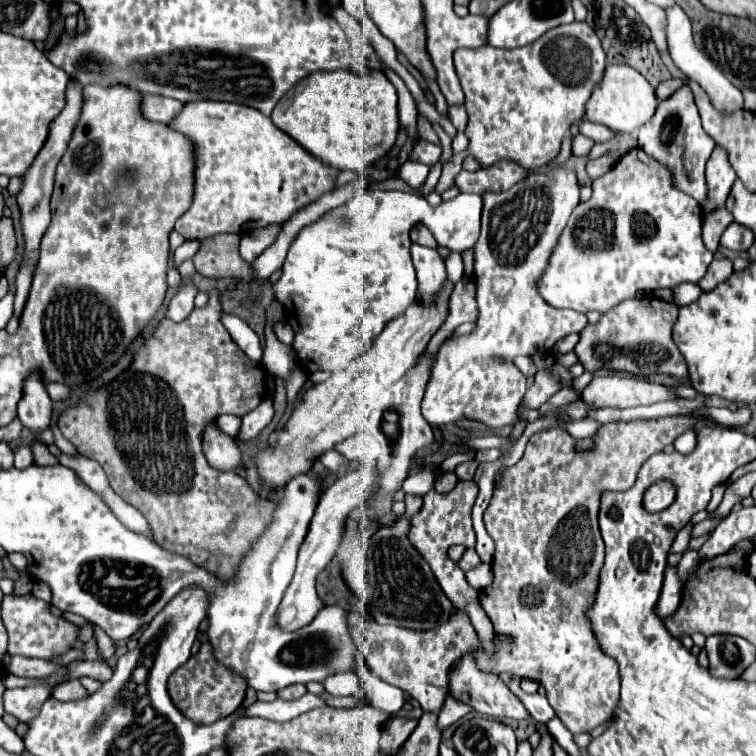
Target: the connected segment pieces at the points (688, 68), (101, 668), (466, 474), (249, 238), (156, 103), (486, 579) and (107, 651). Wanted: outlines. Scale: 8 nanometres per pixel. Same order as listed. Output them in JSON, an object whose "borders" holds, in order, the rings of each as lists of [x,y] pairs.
{"borders":[[[[673,6],[667,10],[667,42],[669,42],[669,52],[673,62],[679,66],[679,70],[687,76],[697,80],[705,92],[711,96],[715,108],[723,108],[723,112],[731,112],[743,106],[743,94],[739,88],[735,88],[725,76],[723,72],[719,72],[711,60],[707,60],[707,56],[703,56],[703,52],[699,52],[699,48],[695,48],[693,44],[693,36],[691,36],[691,22],[687,18],[687,14],[683,14],[683,10],[679,6]]],[[[95,660],[95,662],[75,662],[71,666],[71,670],[73,670],[73,678],[89,676],[89,678],[95,678],[99,682],[109,680],[111,674],[113,674],[113,670],[103,660]]],[[[467,460],[467,462],[457,464],[455,474],[457,474],[459,480],[471,480],[473,474],[475,474],[475,470],[477,470],[477,460]]],[[[267,226],[267,228],[261,228],[261,230],[255,230],[255,232],[249,232],[241,238],[241,246],[239,246],[239,254],[243,256],[243,260],[247,260],[249,264],[265,250],[273,244],[275,236],[279,234],[279,228],[281,226]]],[[[145,94],[141,98],[141,114],[143,114],[145,120],[169,124],[179,114],[181,108],[183,108],[183,102],[171,100],[171,98],[165,98],[165,96]]],[[[479,564],[477,568],[473,568],[473,570],[465,572],[465,578],[467,578],[467,582],[469,582],[469,584],[471,584],[475,590],[489,586],[489,584],[493,582],[491,564]]],[[[93,624],[93,635],[97,639],[97,645],[102,659],[108,660],[111,658],[115,654],[116,648],[109,636],[95,624]]]]}

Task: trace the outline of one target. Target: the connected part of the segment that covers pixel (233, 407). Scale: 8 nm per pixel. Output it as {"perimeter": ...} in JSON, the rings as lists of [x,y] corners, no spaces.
{"perimeter":[[[213,289],[207,306],[195,308],[183,324],[171,324],[167,318],[161,320],[145,338],[145,344],[135,352],[131,366],[113,382],[87,392],[77,406],[63,410],[57,424],[79,454],[101,464],[115,494],[145,516],[151,526],[153,540],[161,548],[181,554],[217,576],[231,576],[239,560],[271,522],[275,502],[261,498],[235,472],[211,468],[201,450],[205,424],[221,414],[245,416],[267,396],[265,368],[255,366],[237,348],[217,316],[217,302],[220,302],[220,293]]]}

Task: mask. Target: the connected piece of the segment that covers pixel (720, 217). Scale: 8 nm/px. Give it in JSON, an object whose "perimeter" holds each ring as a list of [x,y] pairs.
{"perimeter":[[[721,208],[719,212],[705,214],[705,218],[703,218],[703,242],[711,252],[717,250],[719,238],[731,222],[734,222],[734,218],[731,216],[731,212],[725,208]]]}

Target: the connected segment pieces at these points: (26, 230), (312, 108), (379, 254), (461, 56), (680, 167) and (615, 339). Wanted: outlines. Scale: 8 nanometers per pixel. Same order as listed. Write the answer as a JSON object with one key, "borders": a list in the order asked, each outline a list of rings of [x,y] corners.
{"borders":[[[[71,80],[69,84],[69,90],[67,90],[67,104],[63,108],[63,112],[55,118],[55,122],[51,124],[51,130],[49,130],[49,138],[45,142],[45,146],[41,148],[41,152],[37,154],[37,158],[33,160],[29,172],[25,174],[23,178],[23,186],[21,190],[17,192],[17,204],[19,204],[19,210],[21,210],[21,230],[23,230],[23,240],[25,240],[25,252],[23,252],[23,260],[21,260],[21,266],[19,266],[19,272],[17,272],[17,282],[15,282],[15,316],[17,320],[21,318],[21,312],[23,312],[23,306],[25,306],[25,300],[29,296],[29,288],[31,288],[31,278],[33,278],[33,270],[35,270],[35,264],[37,264],[37,258],[39,258],[39,242],[49,226],[49,220],[51,220],[51,212],[49,212],[49,198],[51,198],[51,192],[53,192],[53,178],[55,178],[55,168],[63,156],[63,152],[67,150],[67,144],[73,136],[73,128],[79,120],[79,112],[81,112],[81,84],[77,80]]],[[[337,70],[337,72],[315,72],[307,76],[303,82],[295,84],[275,106],[271,120],[289,134],[299,146],[303,146],[311,156],[319,158],[329,168],[335,168],[339,172],[351,170],[351,172],[363,172],[367,170],[379,156],[389,152],[389,148],[397,140],[399,132],[399,118],[397,118],[397,90],[395,86],[381,74],[371,72],[367,76],[353,74],[349,70]]],[[[375,190],[357,194],[353,200],[349,200],[349,204],[327,212],[315,224],[303,228],[289,248],[281,278],[273,284],[275,300],[279,300],[285,310],[285,322],[295,332],[293,350],[299,368],[307,374],[347,368],[351,360],[361,356],[373,344],[373,340],[383,332],[385,324],[405,312],[407,304],[415,300],[417,278],[409,254],[411,226],[424,220],[424,223],[428,222],[428,228],[439,246],[453,252],[463,252],[467,248],[473,248],[479,238],[482,208],[482,197],[478,194],[459,194],[453,200],[433,208],[427,204],[425,198],[419,198],[415,194],[397,190]]],[[[577,20],[545,32],[539,40],[523,48],[497,50],[493,46],[481,46],[473,50],[469,48],[455,50],[455,68],[465,92],[465,108],[469,114],[469,122],[465,128],[469,146],[461,154],[451,156],[449,162],[443,164],[443,174],[439,178],[437,192],[441,194],[447,188],[451,188],[453,178],[459,174],[463,160],[469,156],[475,158],[481,164],[481,168],[489,168],[503,158],[527,170],[551,164],[561,150],[561,140],[565,137],[574,138],[569,126],[583,118],[585,104],[593,88],[603,78],[605,66],[607,62],[605,62],[605,52],[601,48],[601,40],[587,22],[577,22]]],[[[681,86],[679,92],[659,102],[659,108],[655,110],[653,118],[639,130],[639,148],[645,150],[651,158],[659,160],[659,164],[663,164],[671,172],[675,188],[689,194],[700,204],[703,203],[703,196],[707,196],[705,162],[709,160],[715,142],[711,140],[711,136],[707,136],[707,132],[701,126],[699,110],[695,106],[693,92],[689,86]]],[[[645,296],[643,302],[637,298],[623,300],[621,304],[605,312],[597,324],[587,324],[579,332],[575,354],[583,364],[583,368],[589,372],[595,372],[605,364],[607,370],[627,370],[643,376],[661,372],[677,380],[689,378],[687,364],[681,352],[677,352],[675,342],[671,340],[671,328],[675,320],[677,320],[675,304],[669,304],[651,296],[649,298]]]]}

